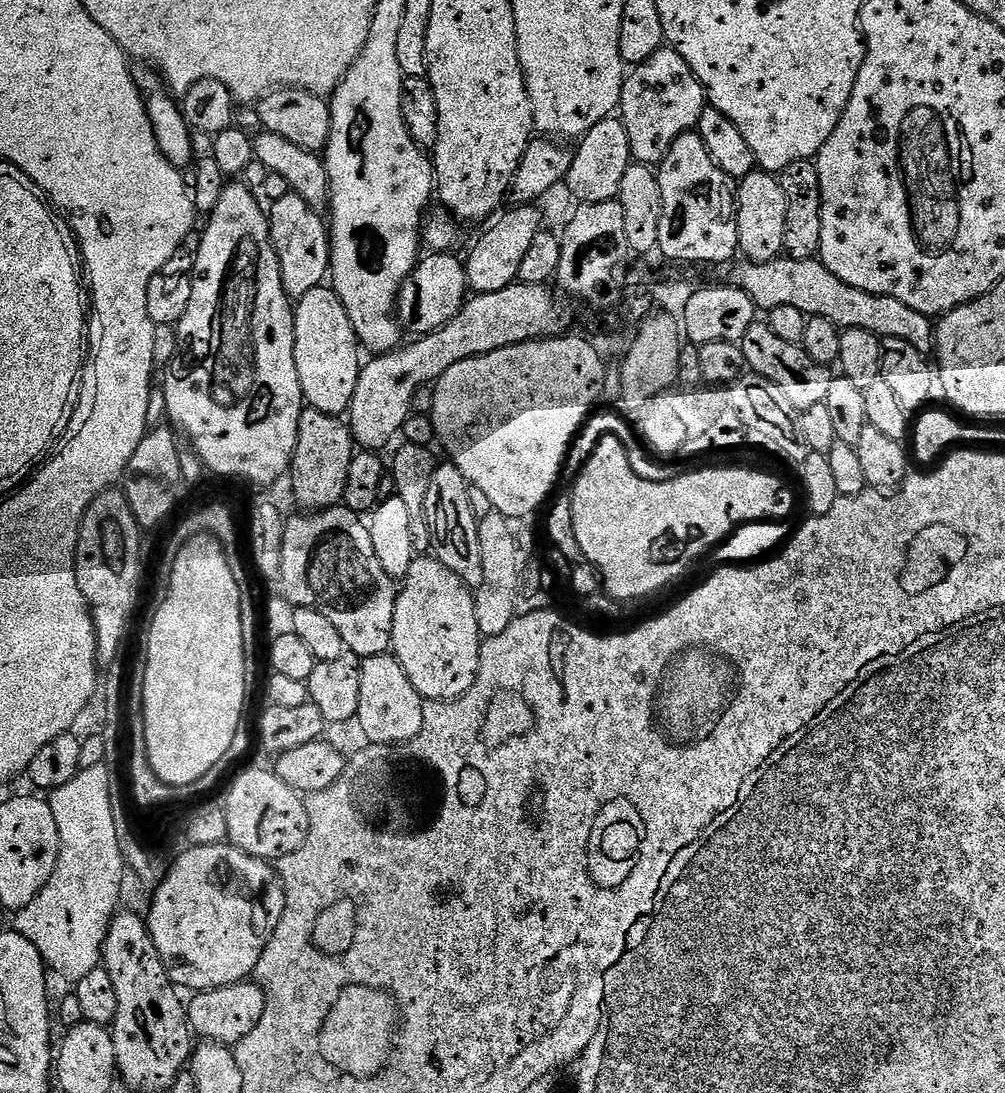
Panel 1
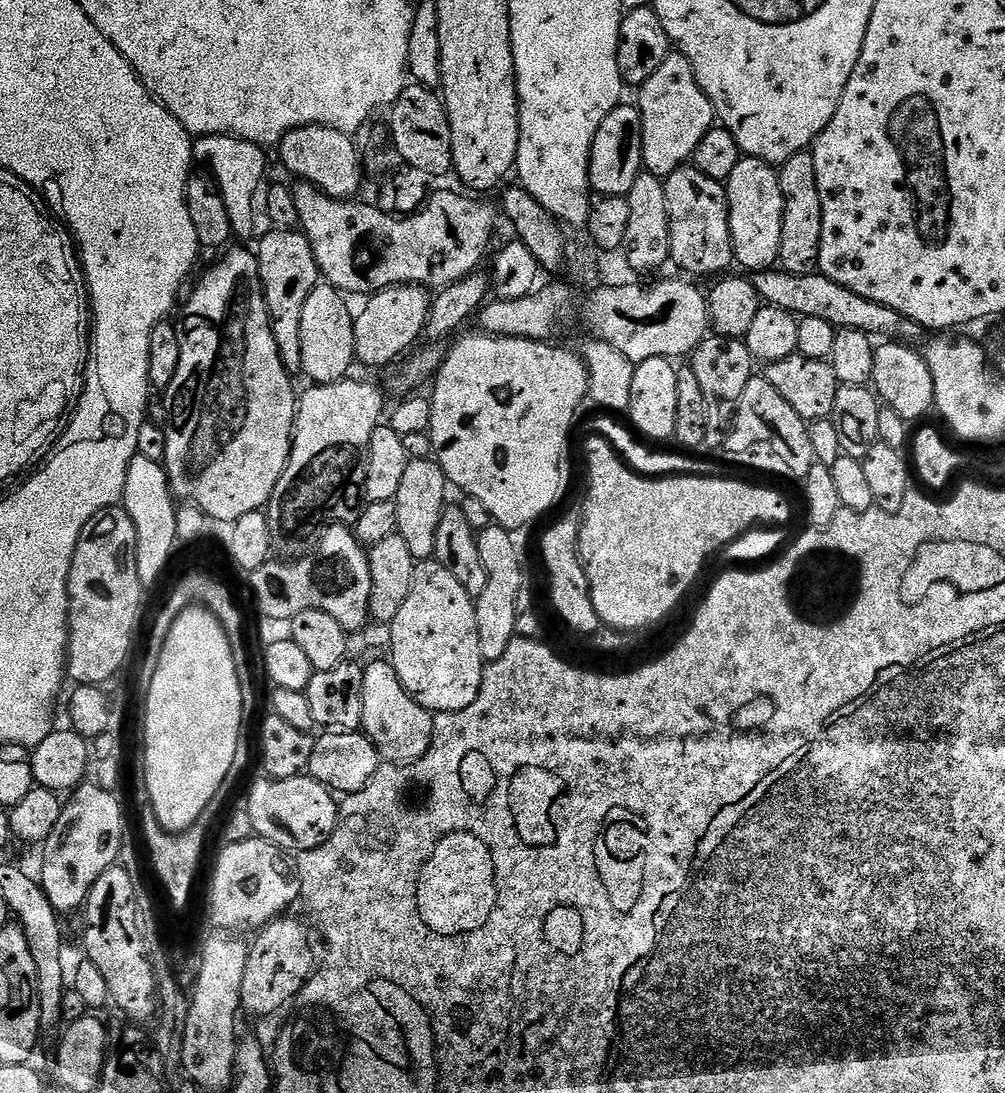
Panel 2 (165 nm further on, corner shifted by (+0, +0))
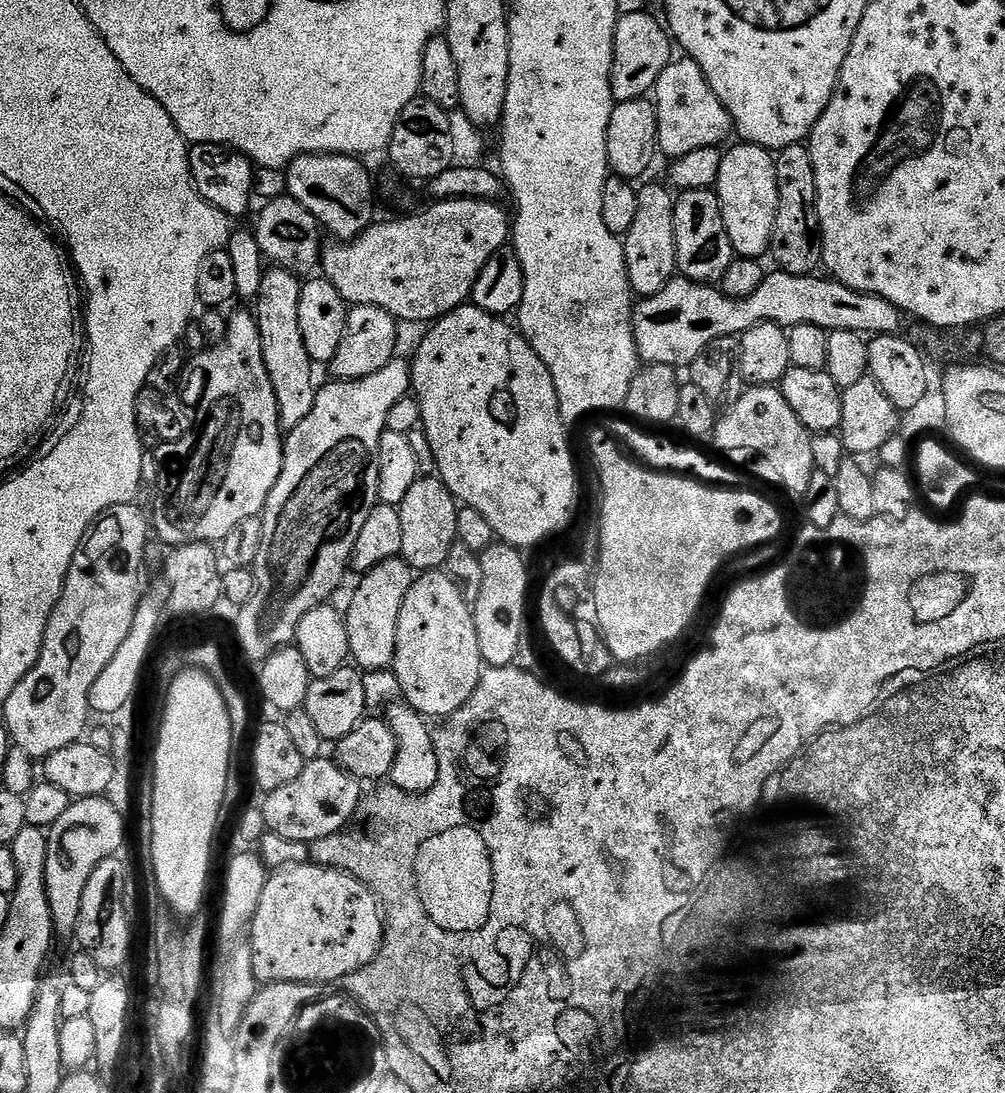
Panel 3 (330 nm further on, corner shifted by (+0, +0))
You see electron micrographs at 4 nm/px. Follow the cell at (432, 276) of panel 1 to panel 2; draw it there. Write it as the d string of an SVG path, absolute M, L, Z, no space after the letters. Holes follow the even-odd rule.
M398 284L394 288L384 288L369 295L367 300L368 305L354 316L356 359L368 368L384 368L395 356L403 357L413 347L411 344L423 337L432 300L425 289L415 284Z

